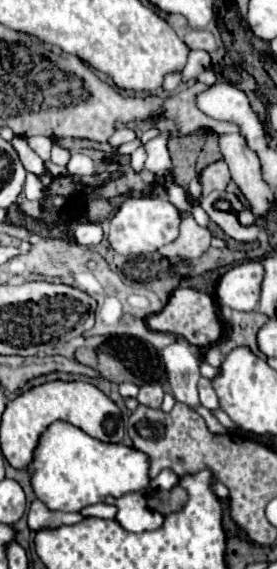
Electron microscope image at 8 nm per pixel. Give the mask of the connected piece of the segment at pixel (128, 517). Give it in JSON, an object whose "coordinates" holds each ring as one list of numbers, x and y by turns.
{"coordinates":[[128,493,118,499,108,497,108,505,118,507,116,521,132,533,144,533,144,531,156,531,164,523,164,515,158,511,148,509,146,505,146,495,144,493]]}

